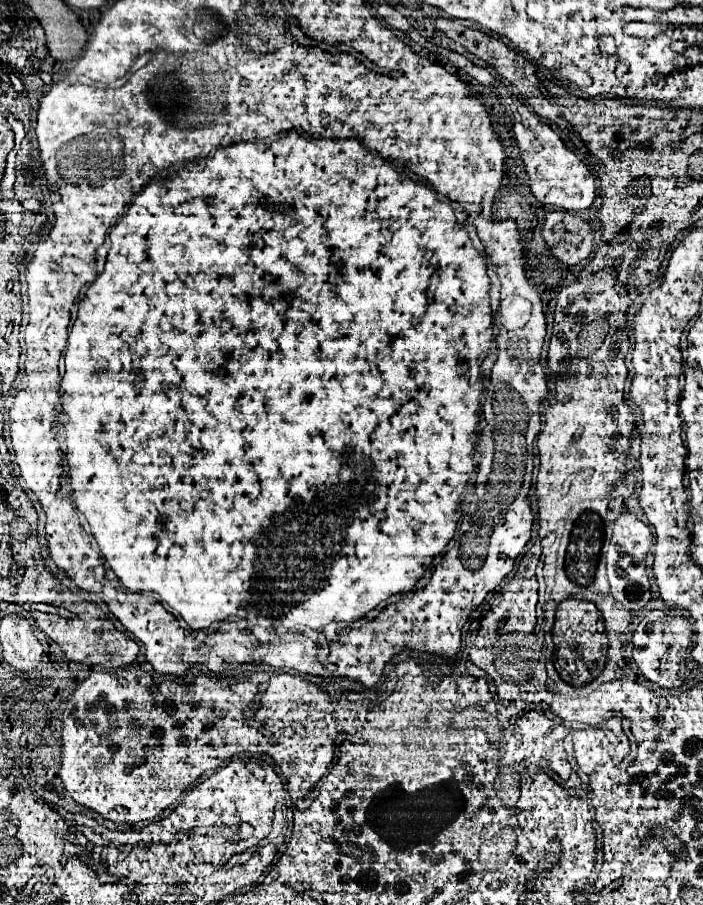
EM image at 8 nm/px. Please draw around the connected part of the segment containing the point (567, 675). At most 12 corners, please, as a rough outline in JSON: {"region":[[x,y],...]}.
{"region":[[564,600],[552,636],[572,686],[602,674],[608,638],[594,604]]}

